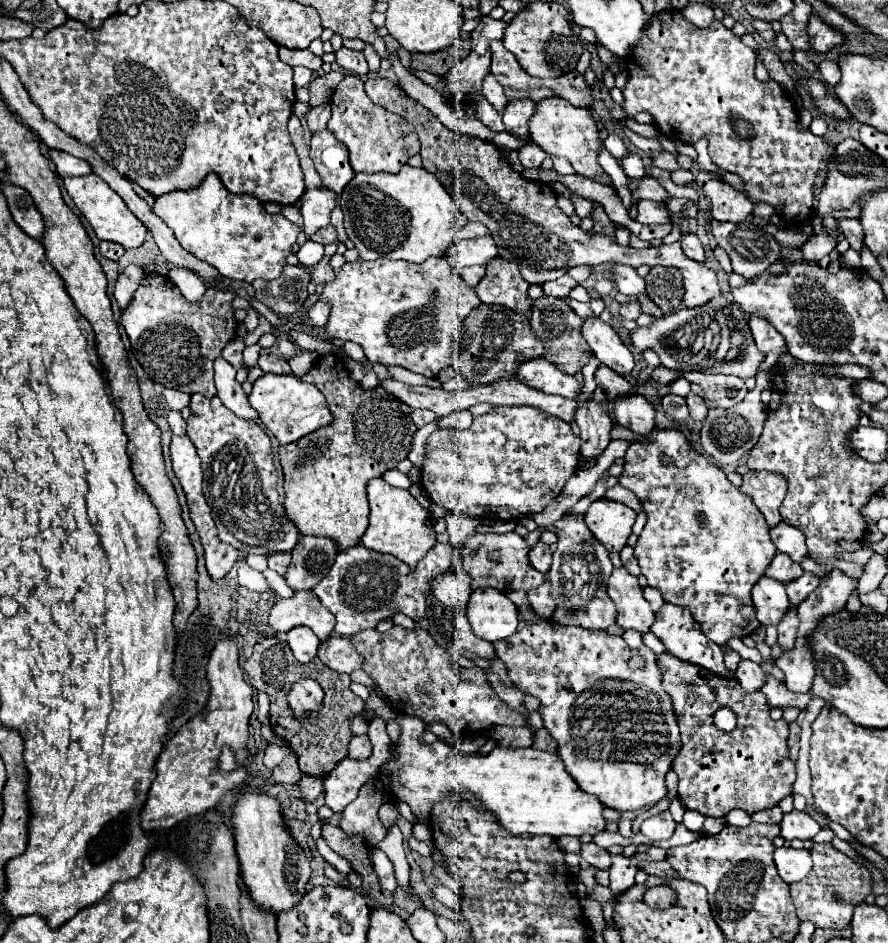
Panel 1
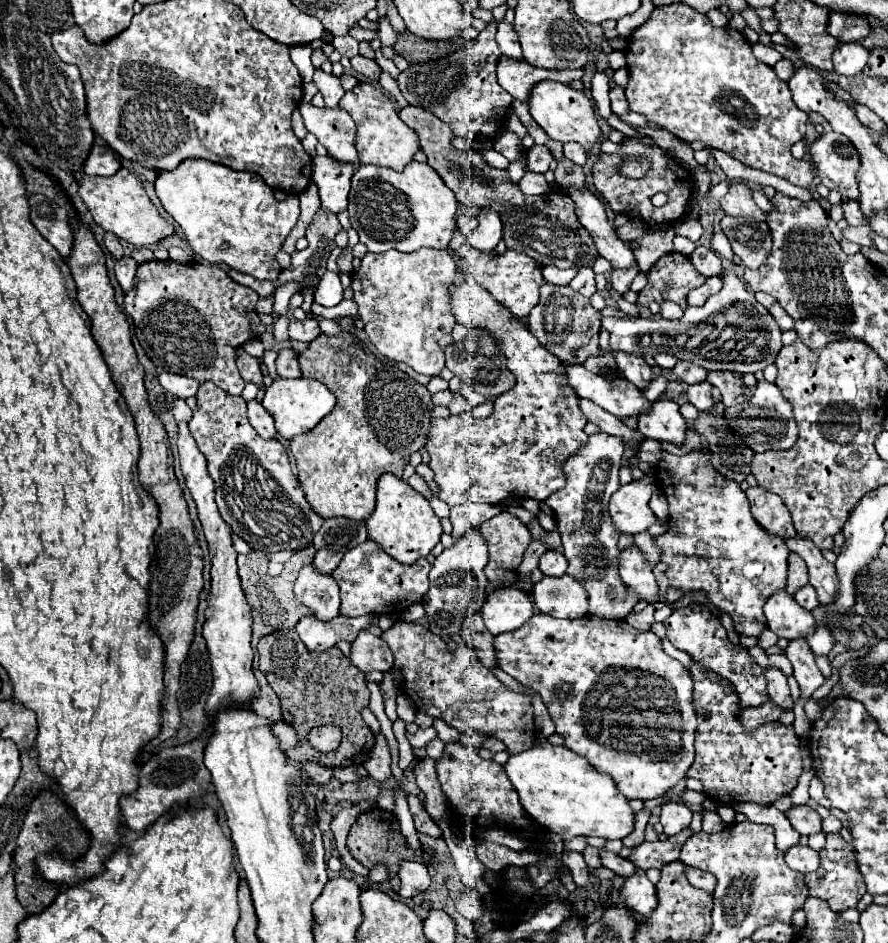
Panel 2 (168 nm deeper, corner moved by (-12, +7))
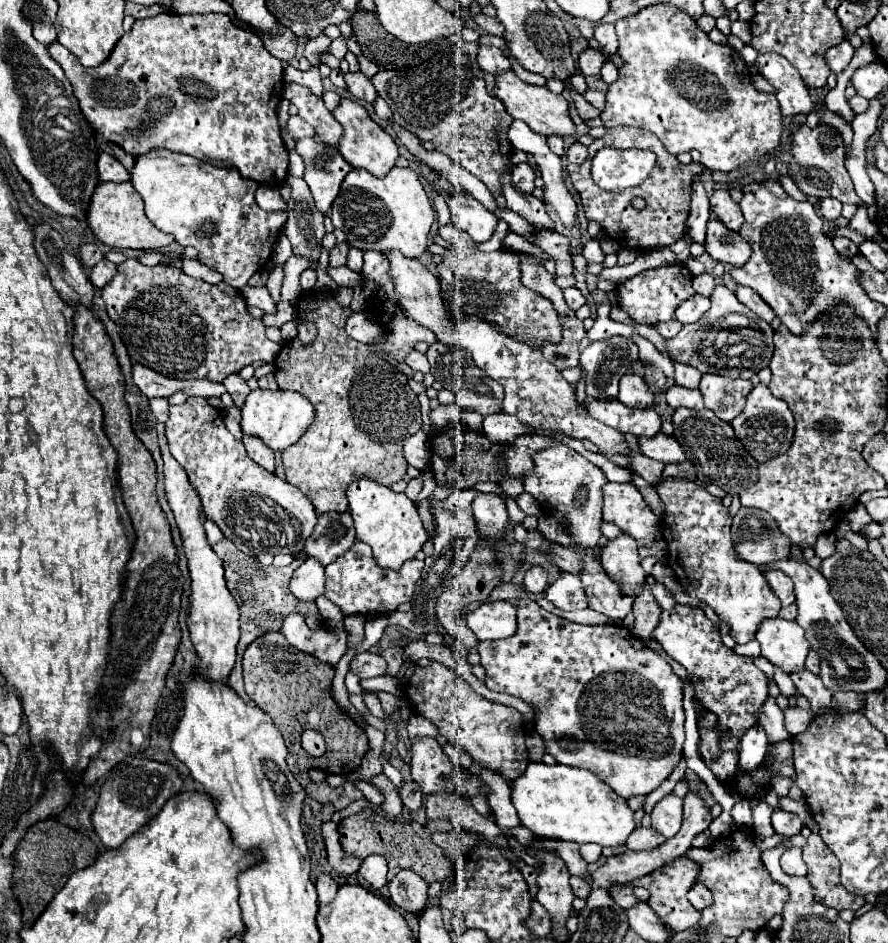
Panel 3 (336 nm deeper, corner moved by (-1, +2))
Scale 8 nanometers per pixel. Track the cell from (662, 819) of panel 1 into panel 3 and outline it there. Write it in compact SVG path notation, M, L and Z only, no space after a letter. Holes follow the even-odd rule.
M671 792L663 796L651 810L651 826L665 838L671 838L681 828L681 816L683 816L683 798Z

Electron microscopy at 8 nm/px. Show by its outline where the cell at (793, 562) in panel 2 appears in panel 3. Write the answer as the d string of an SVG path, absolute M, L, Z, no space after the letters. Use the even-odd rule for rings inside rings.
M767 570L765 580L767 580L769 588L773 590L773 594L781 600L783 606L789 606L789 604L795 602L793 582L791 582L791 578L787 574L783 574L781 570Z

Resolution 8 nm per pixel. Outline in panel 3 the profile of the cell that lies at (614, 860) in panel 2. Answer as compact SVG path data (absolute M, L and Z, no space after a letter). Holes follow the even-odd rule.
M615 884L615 886L611 886L611 890L613 890L613 892L611 892L613 900L615 900L623 910L639 904L639 898L633 894L633 888L629 888L629 886L625 886L625 884Z

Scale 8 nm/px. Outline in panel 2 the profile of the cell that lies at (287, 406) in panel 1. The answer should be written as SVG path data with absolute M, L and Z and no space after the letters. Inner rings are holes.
M278 377L266 389L262 405L268 413L272 413L274 421L276 421L276 431L282 437L292 439L296 435L302 435L302 433L314 429L328 413L332 413L336 407L336 397L324 383L320 383L316 379L302 379L302 377L300 379L282 379L282 377Z

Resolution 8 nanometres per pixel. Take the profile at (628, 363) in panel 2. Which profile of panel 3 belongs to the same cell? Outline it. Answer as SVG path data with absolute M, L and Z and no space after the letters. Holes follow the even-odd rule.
M627 374L621 378L619 384L619 402L631 408L651 408L655 406L655 394L649 392L649 386L643 382L641 376Z

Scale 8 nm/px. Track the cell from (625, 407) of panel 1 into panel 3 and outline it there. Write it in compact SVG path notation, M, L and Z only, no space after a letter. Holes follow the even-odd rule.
M657 434L655 438L639 438L641 450L645 456L659 460L663 464L681 464L685 462L683 448L675 442L673 436Z

